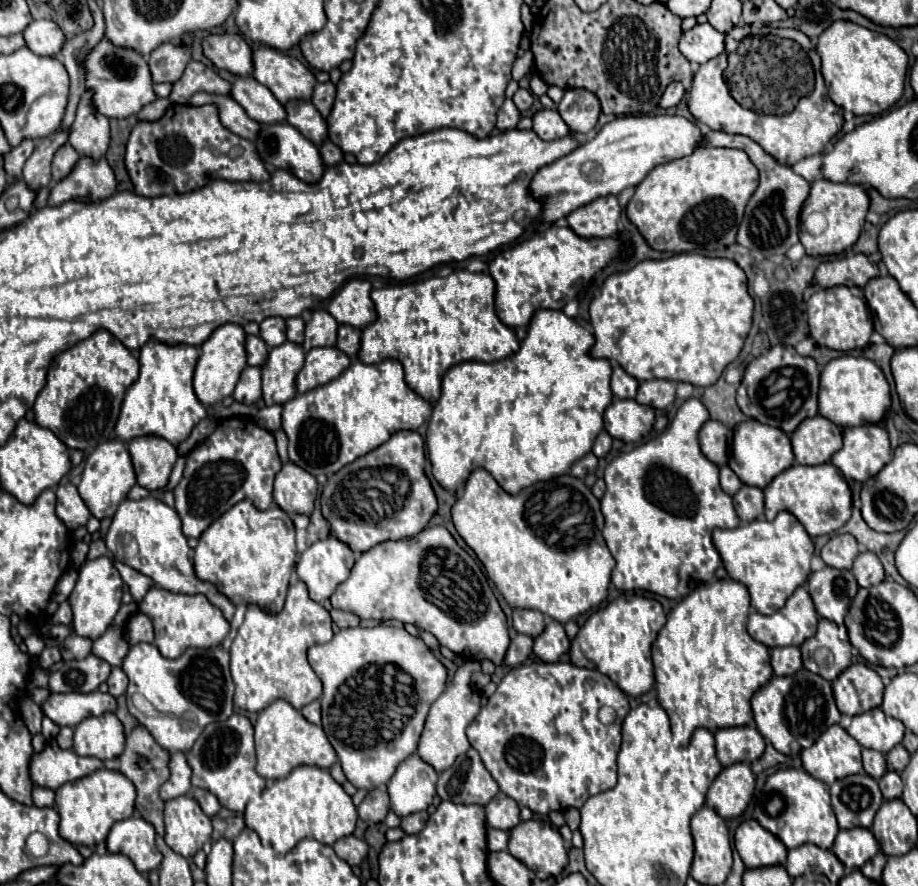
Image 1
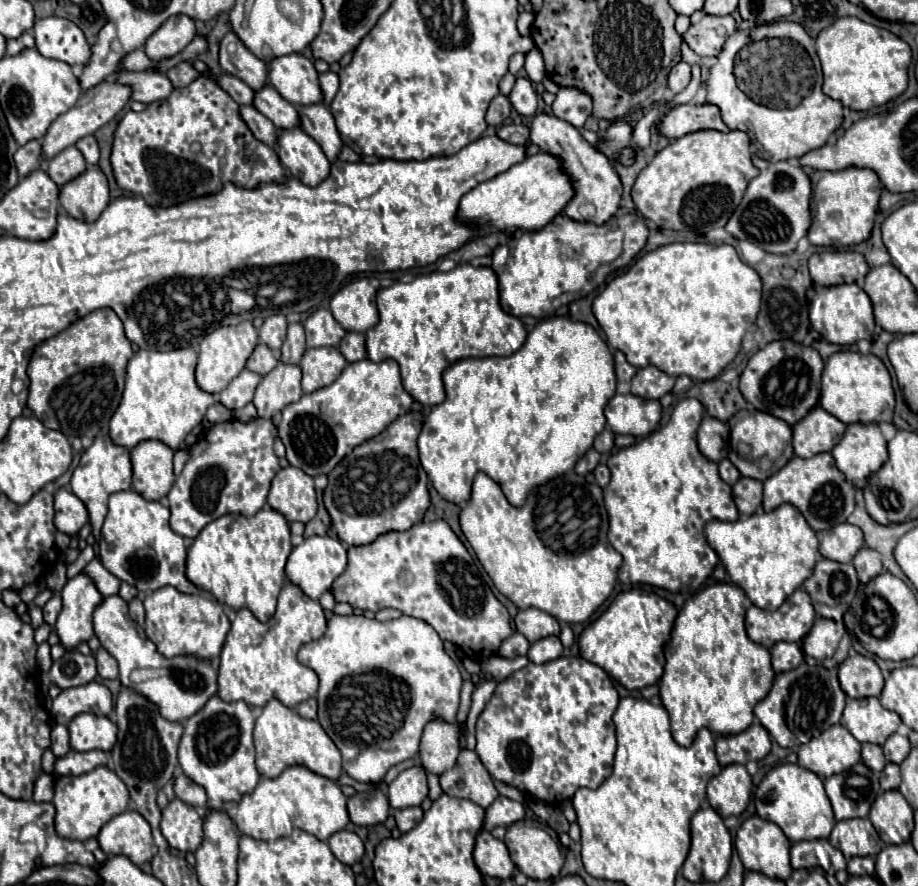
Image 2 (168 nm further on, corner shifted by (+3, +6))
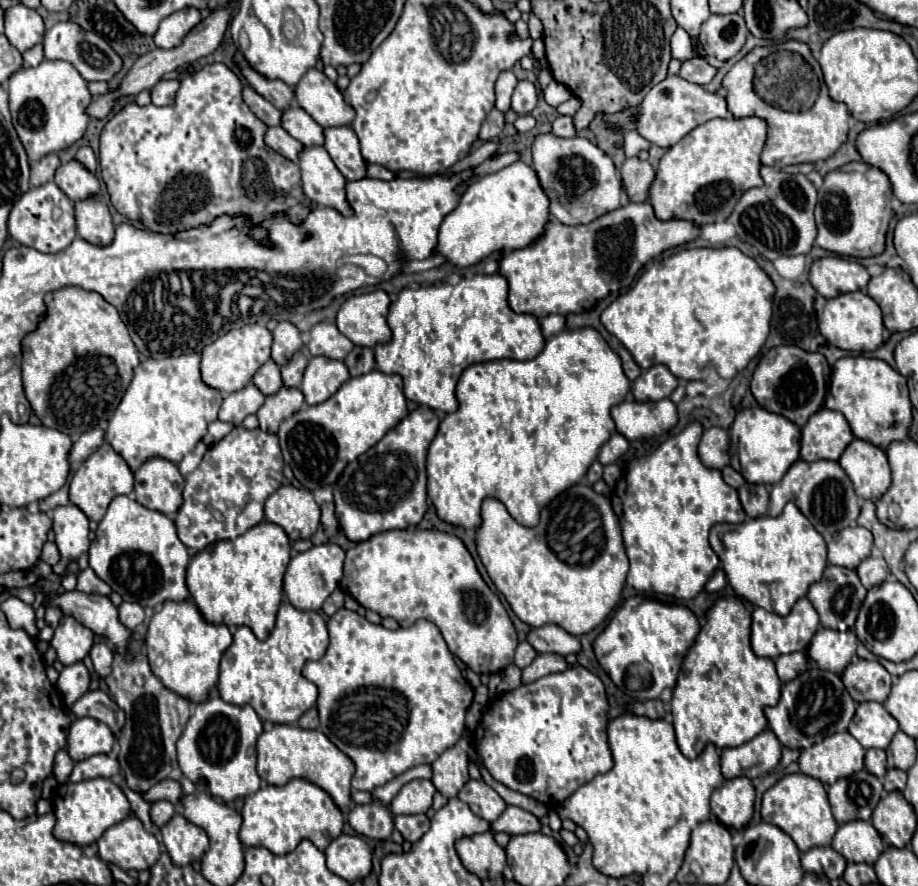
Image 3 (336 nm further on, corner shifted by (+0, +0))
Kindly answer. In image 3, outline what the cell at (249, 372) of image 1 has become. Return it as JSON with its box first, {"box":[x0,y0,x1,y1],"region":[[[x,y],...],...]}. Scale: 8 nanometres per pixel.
{"box":[218,382,264,426],"region":[[[250,382],[242,390],[224,396],[218,418],[224,422],[232,422],[234,426],[240,426],[248,414],[256,414],[262,402],[264,402],[264,394]]]}

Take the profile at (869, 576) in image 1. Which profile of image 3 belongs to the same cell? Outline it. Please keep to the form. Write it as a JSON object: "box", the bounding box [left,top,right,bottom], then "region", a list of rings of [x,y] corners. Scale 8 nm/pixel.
{"box":[856,554,888,588],"region":[[[874,554],[874,556],[868,556],[866,560],[862,560],[860,566],[856,568],[856,572],[858,572],[864,588],[872,588],[872,586],[878,586],[886,580],[888,566],[882,556]]]}

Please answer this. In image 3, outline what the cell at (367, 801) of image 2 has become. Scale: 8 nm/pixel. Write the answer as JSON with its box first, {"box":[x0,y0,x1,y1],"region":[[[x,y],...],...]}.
{"box":[348,800,394,840],"region":[[[378,800],[352,806],[348,810],[348,822],[358,834],[374,840],[386,840],[394,830],[394,820],[388,806]]]}

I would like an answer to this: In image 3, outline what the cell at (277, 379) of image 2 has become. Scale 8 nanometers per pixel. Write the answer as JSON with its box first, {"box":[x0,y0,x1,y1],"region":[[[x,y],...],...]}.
{"box":[256,386,304,432],"region":[[[282,386],[276,394],[266,396],[264,404],[256,412],[260,428],[264,432],[278,432],[280,422],[290,418],[294,412],[298,412],[302,404],[304,404],[304,394],[298,388]]]}

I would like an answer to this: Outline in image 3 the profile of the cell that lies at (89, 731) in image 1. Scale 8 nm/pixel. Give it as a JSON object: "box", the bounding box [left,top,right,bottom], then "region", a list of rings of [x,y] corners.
{"box":[68,718,116,760],"region":[[[80,718],[70,726],[68,754],[72,756],[72,760],[90,758],[94,754],[108,754],[114,742],[116,738],[106,724],[94,718]]]}

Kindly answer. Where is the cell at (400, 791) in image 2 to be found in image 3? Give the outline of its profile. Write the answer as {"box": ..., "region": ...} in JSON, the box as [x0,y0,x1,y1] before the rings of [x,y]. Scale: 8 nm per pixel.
{"box":[390,780,436,814],"region":[[[412,780],[390,802],[392,814],[422,814],[432,806],[436,788],[430,780]]]}

